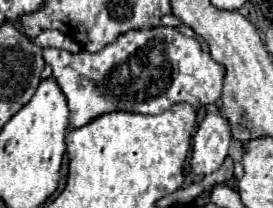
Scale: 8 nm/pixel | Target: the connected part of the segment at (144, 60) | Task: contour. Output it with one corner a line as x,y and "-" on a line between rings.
170,26
126,32
96,54
70,54
60,48
44,48
42,52
68,100
72,128
114,110
162,114
178,102
188,102
196,110
220,98
226,76
226,68
212,60
196,38
188,38

